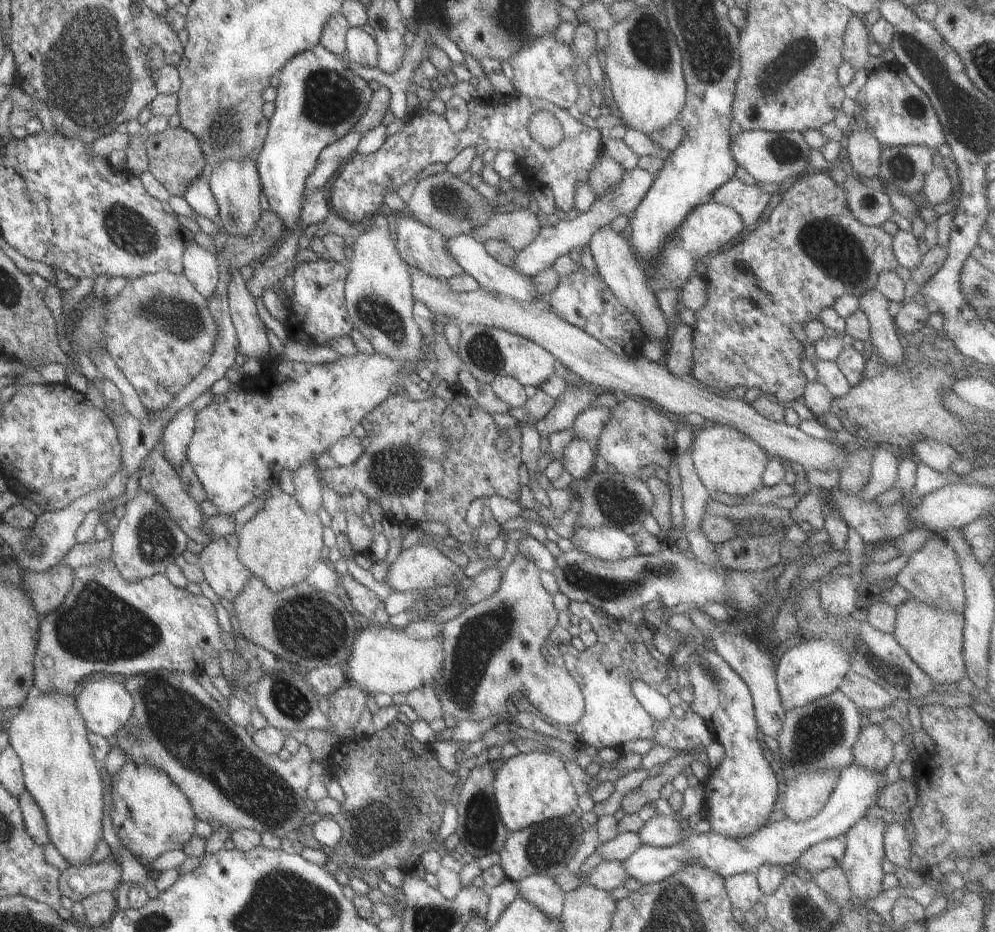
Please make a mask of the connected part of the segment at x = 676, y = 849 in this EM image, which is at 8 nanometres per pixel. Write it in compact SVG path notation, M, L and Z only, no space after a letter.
M851 763L839 771L827 802L824 802L815 816L807 820L793 822L783 817L777 822L764 824L743 838L731 838L711 831L699 834L690 832L682 841L668 847L641 845L619 862L628 878L642 883L654 883L671 877L681 871L686 863L700 864L723 878L737 873L753 873L762 864L783 867L792 863L813 843L844 835L850 826L863 817L870 806L875 805L875 800L883 788L882 782L883 771L872 771Z

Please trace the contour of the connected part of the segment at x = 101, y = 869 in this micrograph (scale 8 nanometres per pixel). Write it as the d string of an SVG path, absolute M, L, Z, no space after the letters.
M108 853L101 861L91 865L67 865L59 873L57 888L72 903L79 903L86 896L108 890L114 892L121 884L121 868L113 855Z

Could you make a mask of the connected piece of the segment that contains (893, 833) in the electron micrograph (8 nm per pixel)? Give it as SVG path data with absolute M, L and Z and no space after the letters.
M892 822L886 826L882 840L884 857L893 866L908 868L908 862L911 856L910 846L912 845L908 837L909 835L905 831L903 824Z

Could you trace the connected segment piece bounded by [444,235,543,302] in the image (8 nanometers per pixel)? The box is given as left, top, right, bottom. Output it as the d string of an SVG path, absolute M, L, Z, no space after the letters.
M457 235L445 241L444 249L453 257L453 260L461 267L463 273L471 276L473 280L490 293L505 295L519 302L537 301L540 295L532 289L530 277L524 277L516 273L511 267L500 265L490 254L487 254L485 247L469 235Z

